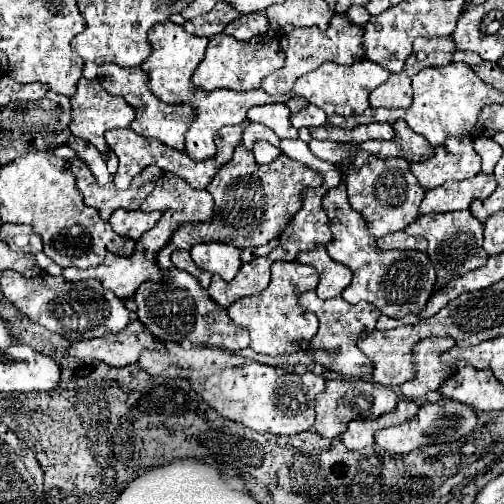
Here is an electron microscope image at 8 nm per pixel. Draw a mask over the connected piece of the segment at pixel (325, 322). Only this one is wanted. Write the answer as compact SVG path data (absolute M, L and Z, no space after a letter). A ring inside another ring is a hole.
M316 291L302 293L298 303L300 303L300 307L312 311L318 317L318 321L320 321L318 333L310 341L312 349L308 349L308 353L304 353L304 355L308 355L316 363L320 363L326 371L336 371L342 377L350 377L350 379L358 377L360 379L360 377L366 377L366 375L372 373L372 365L364 363L364 355L356 347L356 341L364 333L372 333L374 331L374 323L380 317L380 309L376 309L370 303L350 305L342 297L332 297L328 301L322 301L322 299L318 299Z

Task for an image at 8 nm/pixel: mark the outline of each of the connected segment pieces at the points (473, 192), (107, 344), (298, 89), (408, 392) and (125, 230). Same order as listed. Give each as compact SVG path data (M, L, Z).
M478 173L472 179L450 181L436 189L430 189L420 203L420 213L448 213L448 211L464 211L470 207L474 199L486 199L496 189L494 175Z
M132 321L120 333L106 333L100 339L72 343L68 355L80 359L98 359L110 367L126 367L134 365L144 349L160 349L160 353L164 353L164 345L152 333L148 333L140 321Z
M364 59L356 65L348 65L348 67L340 67L336 63L326 61L318 69L298 77L292 93L300 95L300 97L306 97L312 105L324 109L326 115L354 117L354 115L364 113L364 109L370 105L368 103L370 91L380 87L388 77L390 77L390 73L382 65L376 65L374 61L368 61L368 59Z
M428 337L416 345L414 351L414 365L416 365L416 379L410 383L400 385L400 391L408 399L424 397L430 391L438 391L446 379L454 377L458 365L444 365L440 357L456 347L452 337Z
M118 209L116 213L112 213L110 217L110 225L112 229L122 235L122 237L132 237L134 241L140 239L142 233L146 233L148 229L152 229L156 225L156 221L162 217L160 211L128 211L128 209Z

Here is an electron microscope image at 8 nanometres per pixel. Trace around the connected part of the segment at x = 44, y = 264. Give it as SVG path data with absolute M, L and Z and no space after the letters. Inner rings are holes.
M40 252L35 255L36 263L42 271L48 272L49 274L55 273L58 270L58 265L54 263L44 252Z

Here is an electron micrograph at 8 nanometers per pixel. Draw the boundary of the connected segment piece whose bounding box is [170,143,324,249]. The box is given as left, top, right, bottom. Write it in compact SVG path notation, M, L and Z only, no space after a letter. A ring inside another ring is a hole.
M244 145L236 147L232 161L212 177L206 191L214 197L214 215L206 223L188 223L186 233L180 233L180 227L174 231L170 243L174 249L192 249L196 243L222 241L236 247L258 247L278 237L288 221L300 211L302 195L306 189L318 189L322 185L322 175L310 167L280 155L268 165L258 165Z

